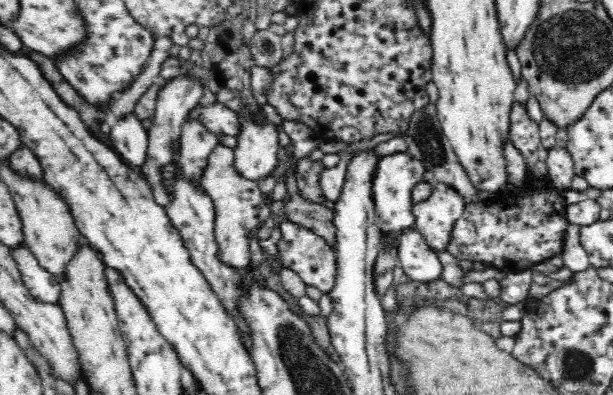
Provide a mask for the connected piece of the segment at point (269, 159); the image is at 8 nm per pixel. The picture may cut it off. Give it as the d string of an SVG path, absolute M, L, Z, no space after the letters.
M244 121L243 131L237 135L235 167L248 181L258 183L268 176L278 164L278 133L268 124L268 128L260 128Z

